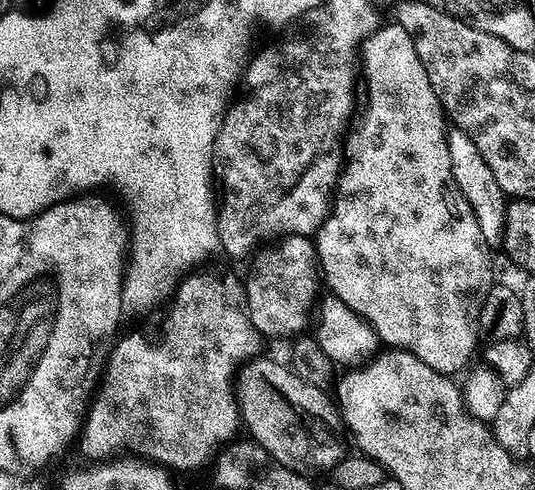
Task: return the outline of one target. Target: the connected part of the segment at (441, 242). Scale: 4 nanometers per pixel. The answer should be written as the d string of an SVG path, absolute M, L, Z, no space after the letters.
M396 23L382 24L365 40L359 61L363 66L363 89L364 92L365 89L369 92L369 102L365 105L365 118L362 119L357 133L350 132L344 142L344 164L335 186L331 212L315 234L319 269L323 274L324 284L326 281L333 292L330 294L347 307L351 307L351 311L358 313L386 346L407 350L411 355L423 359L423 363L427 363L427 367L435 371L457 375L457 372L460 374L470 364L468 361L473 357L473 348L479 345L479 311L483 307L485 292L495 281L493 265L489 262L491 247L483 239L483 231L479 231L479 223L475 219L475 211L471 211L471 203L467 203L463 191L459 191L459 187L453 181L445 110L442 109L441 100L431 87L431 79L427 79L427 71L423 71L423 63L419 59L419 51L415 51L411 35L407 35L407 31L403 31L403 27Z

